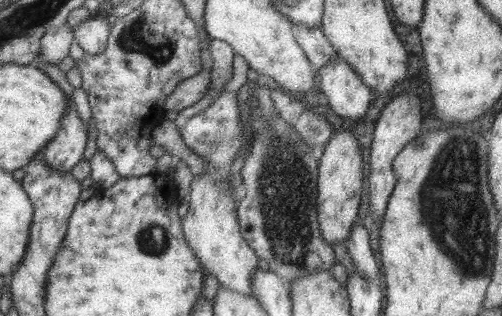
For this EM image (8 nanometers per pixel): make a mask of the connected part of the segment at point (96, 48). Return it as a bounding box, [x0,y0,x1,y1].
[73,16,110,55]

